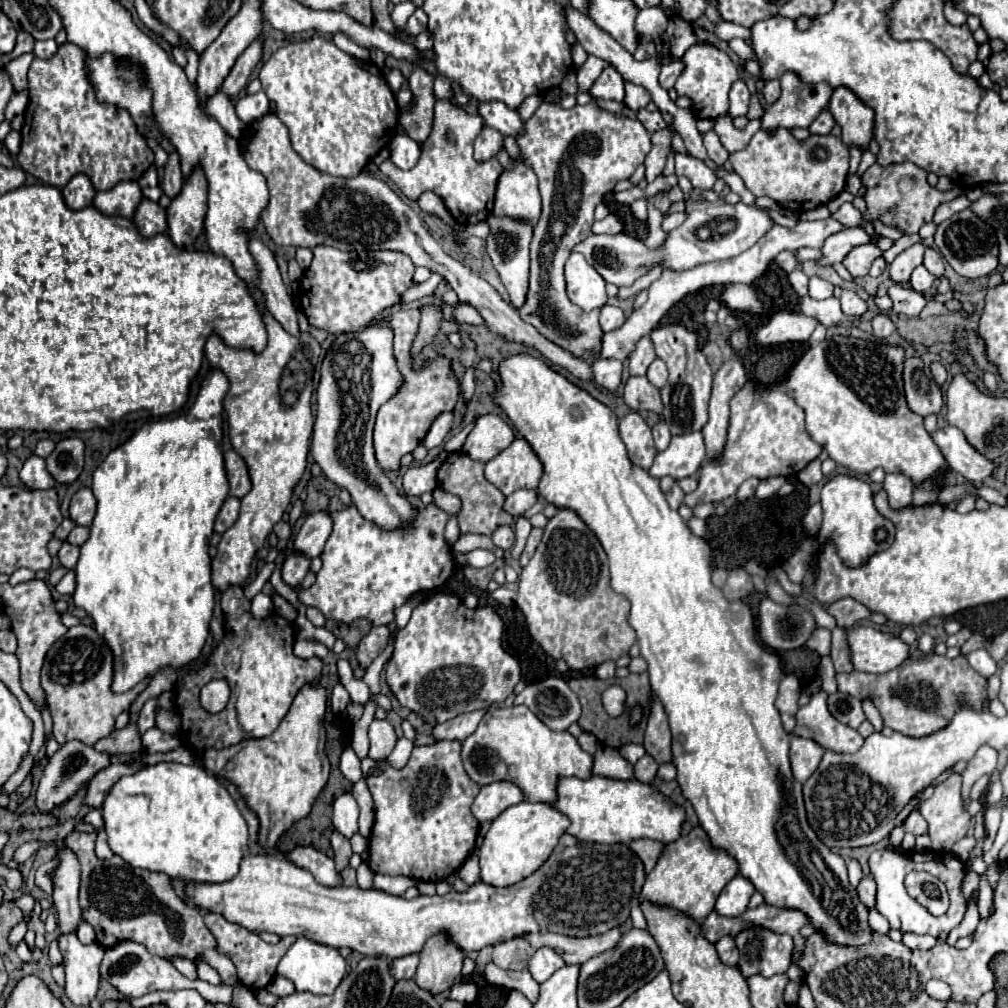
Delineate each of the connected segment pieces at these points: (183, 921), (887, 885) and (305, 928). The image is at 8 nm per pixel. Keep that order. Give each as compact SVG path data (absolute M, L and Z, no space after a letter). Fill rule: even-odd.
M70 832L66 846L74 850L82 864L80 884L80 908L82 918L94 928L96 942L102 948L112 948L118 942L132 940L148 948L150 954L160 958L202 958L210 964L226 984L236 984L234 962L216 950L216 938L204 924L204 916L194 906L188 906L172 888L172 880L162 872L150 872L130 866L120 856L100 860L94 854L96 834Z
M886 848L886 850L876 850L870 854L870 872L872 872L872 878L876 880L876 886L878 886L878 892L876 892L876 910L890 922L890 928L896 928L900 932L912 932L912 934L930 934L934 938L940 938L940 940L946 940L948 932L960 924L962 916L964 916L964 910L966 910L966 900L962 896L962 880L964 880L964 864L952 856L952 854L946 854L946 888L948 888L948 896L950 896L950 908L946 914L942 914L940 918L934 918L932 914L928 914L926 908L922 908L916 900L912 900L906 890L904 890L904 876L908 872L912 872L914 868L918 868L920 864L924 862L930 862L930 860L936 860L936 862L942 862L942 858L934 852L930 854L924 854L924 856L918 856L916 852L914 854L906 854L906 852L894 852L892 848Z
M564 834L552 856L532 876L506 888L494 888L478 880L466 892L450 890L444 896L420 894L414 900L406 900L402 896L392 896L382 890L362 890L350 886L328 888L318 884L308 870L298 868L294 862L278 858L274 854L260 852L244 856L240 862L240 872L232 880L222 884L188 882L184 886L184 894L190 898L190 902L196 908L216 912L224 916L228 922L234 922L250 932L304 936L332 948L350 948L364 956L390 956L394 960L400 956L420 952L424 942L438 932L446 932L450 942L458 946L462 952L478 952L484 946L494 946L496 942L530 934L534 932L534 924L538 926L538 932L558 932L578 938L604 934L606 930L618 928L628 920L632 906L638 904L644 880L646 880L644 864L626 844L598 844L598 842L592 844L592 842L580 842L576 836Z

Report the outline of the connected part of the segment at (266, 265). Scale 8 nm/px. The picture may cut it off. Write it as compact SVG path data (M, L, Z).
M256 236L250 238L250 252L256 258L256 264L260 268L258 284L264 292L266 310L284 326L286 332L298 334L300 330L298 330L298 322L296 322L296 308L282 282L282 276L280 276L280 270L276 266L272 252Z

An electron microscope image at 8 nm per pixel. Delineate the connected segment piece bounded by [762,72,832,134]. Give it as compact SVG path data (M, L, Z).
M786 72L780 78L782 96L766 108L762 130L774 134L778 128L808 128L814 118L828 106L832 88L828 84L804 84L796 74Z

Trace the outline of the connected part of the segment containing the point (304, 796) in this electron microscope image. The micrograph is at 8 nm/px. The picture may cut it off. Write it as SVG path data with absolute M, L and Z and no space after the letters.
M306 684L298 696L294 698L288 714L284 716L284 720L280 722L280 726L266 738L260 740L242 740L236 746L224 748L224 750L206 750L202 756L202 766L218 776L218 778L226 778L228 782L232 782L240 796L244 798L246 806L256 812L260 828L258 828L258 846L262 850L266 848L274 848L280 840L280 836L298 820L306 818L312 810L312 804L316 800L316 796L320 794L320 790L324 788L326 780L328 780L328 768L322 768L322 760L318 756L318 738L320 738L320 730L322 730L322 720L324 720L324 712L326 712L326 690L324 688L316 688Z

